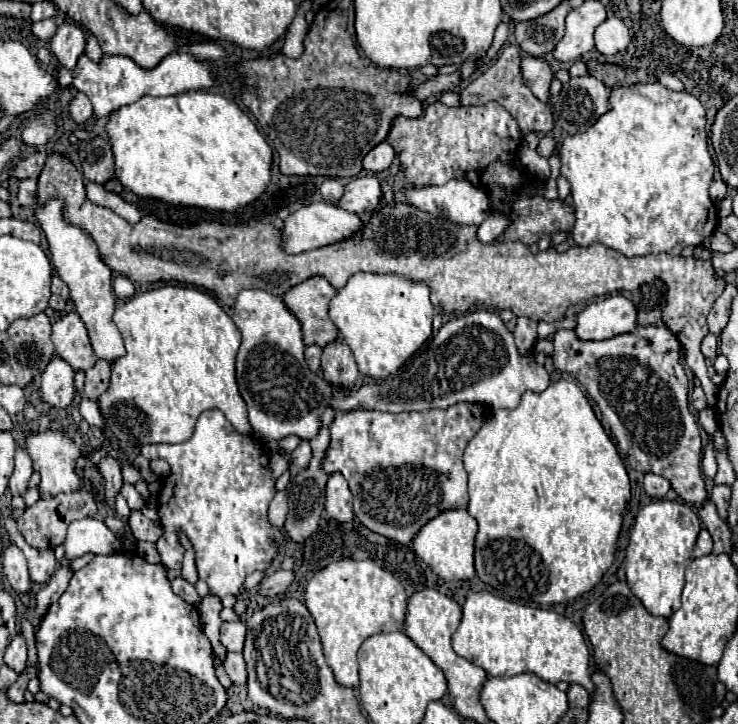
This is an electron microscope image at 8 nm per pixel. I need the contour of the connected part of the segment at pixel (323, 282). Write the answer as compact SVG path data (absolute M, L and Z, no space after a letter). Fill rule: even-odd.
M312 276L282 296L284 304L302 324L306 346L316 344L324 348L326 344L338 340L338 328L328 318L328 302L334 294L336 290L326 278Z

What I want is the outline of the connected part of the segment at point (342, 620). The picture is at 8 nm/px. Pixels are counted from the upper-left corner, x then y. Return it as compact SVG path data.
M338 560L312 576L306 586L304 602L318 626L324 656L338 686L358 688L356 652L360 644L374 634L402 630L408 596L400 580L392 572L380 568L374 560Z

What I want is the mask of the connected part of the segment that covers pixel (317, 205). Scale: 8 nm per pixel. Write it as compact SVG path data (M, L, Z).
M314 202L308 206L302 206L298 212L290 214L284 220L284 230L282 230L282 242L284 242L284 250L288 254L300 254L306 250L314 250L314 248L322 248L328 244L336 244L342 242L358 232L362 232L364 222L356 216L356 214L348 214L346 210L338 208L336 204L330 202Z

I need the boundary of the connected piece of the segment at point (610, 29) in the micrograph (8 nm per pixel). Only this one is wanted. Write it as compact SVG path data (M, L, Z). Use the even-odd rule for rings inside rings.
M620 16L606 18L594 32L594 48L606 56L626 50L628 42L630 42L630 32Z

